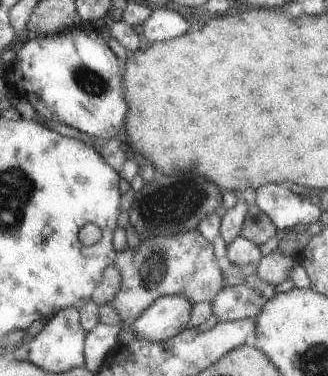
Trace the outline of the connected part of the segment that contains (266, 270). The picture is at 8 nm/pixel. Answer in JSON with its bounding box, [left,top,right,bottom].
[253,248,296,286]

